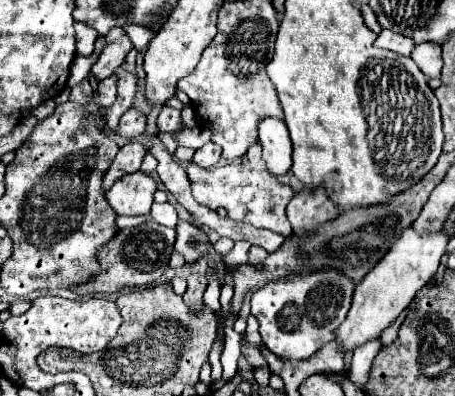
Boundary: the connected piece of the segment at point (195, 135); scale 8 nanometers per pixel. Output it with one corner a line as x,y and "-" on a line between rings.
192,127
192,129
182,129
176,133
176,141
180,147
192,147
200,149
210,141
210,131
206,127

